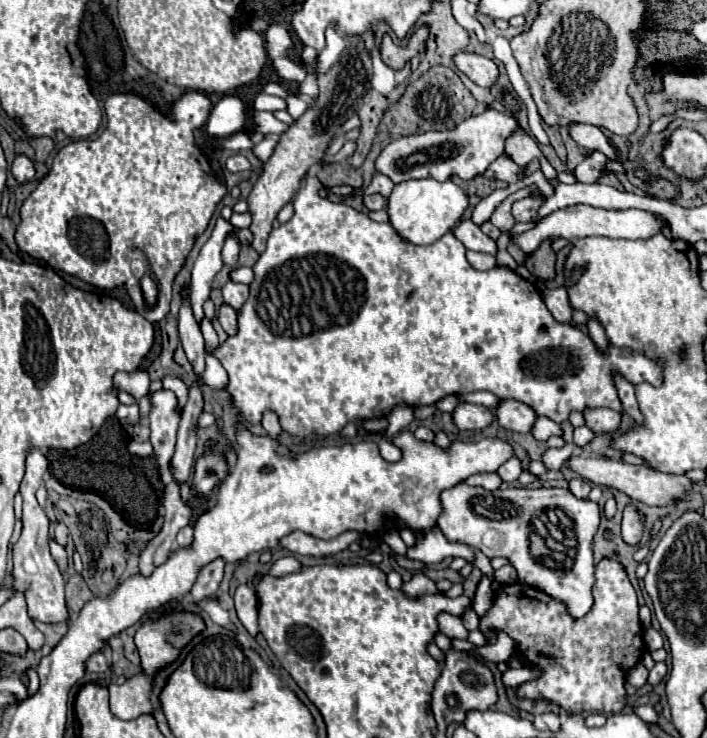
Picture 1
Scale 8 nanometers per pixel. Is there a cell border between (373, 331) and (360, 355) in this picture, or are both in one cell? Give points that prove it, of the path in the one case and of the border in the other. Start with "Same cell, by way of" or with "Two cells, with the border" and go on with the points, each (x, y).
Same cell, by way of (367, 344)

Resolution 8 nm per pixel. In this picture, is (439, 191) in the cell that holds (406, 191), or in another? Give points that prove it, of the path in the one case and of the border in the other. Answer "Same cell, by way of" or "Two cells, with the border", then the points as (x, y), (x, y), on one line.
Same cell, by way of (411, 201)

